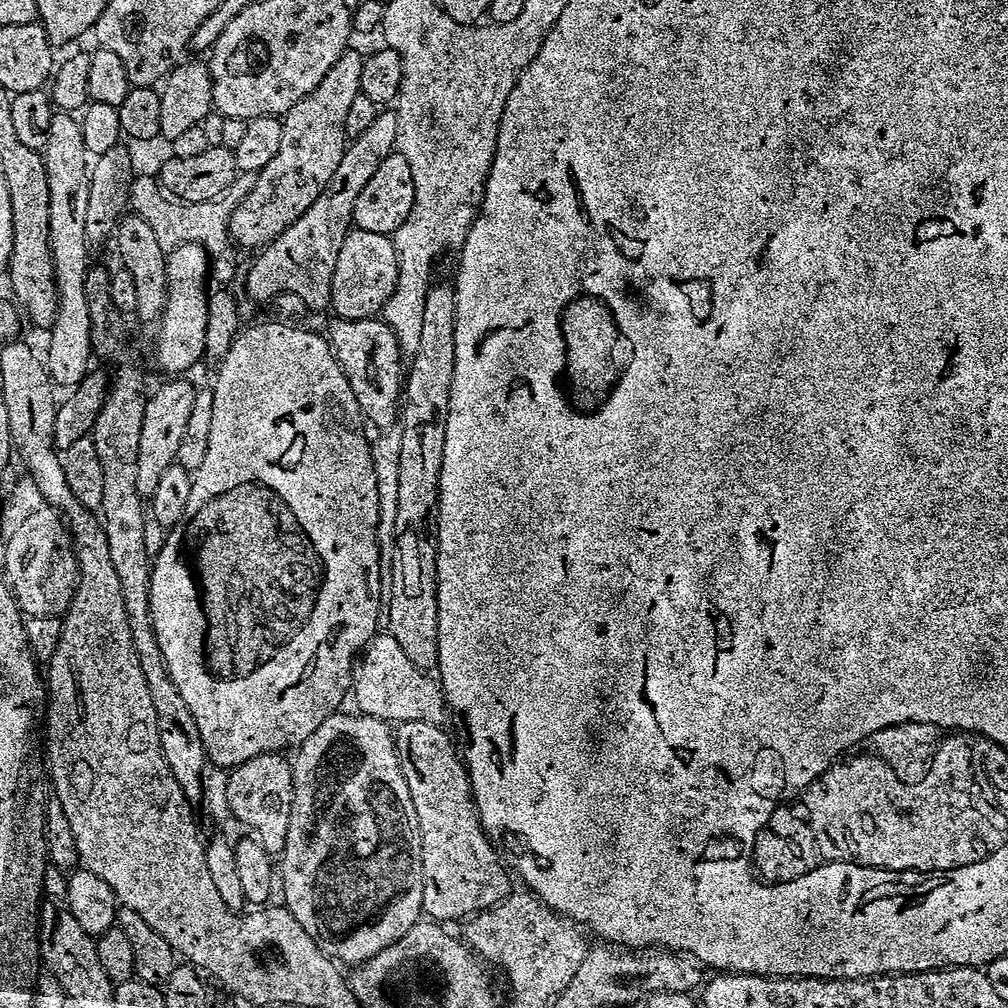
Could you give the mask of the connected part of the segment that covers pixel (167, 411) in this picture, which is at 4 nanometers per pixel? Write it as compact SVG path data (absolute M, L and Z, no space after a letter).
M168 378L164 385L161 386L160 389L157 390L156 393L151 393L148 396L148 401L146 402L146 410L142 414L142 434L138 437L138 478L136 479L136 486L138 488L138 494L141 498L151 498L154 494L154 486L158 486L158 478L162 476L162 470L166 470L169 465L177 463L178 457L176 456L180 452L180 443L184 440L184 435L188 432L188 423L192 420L192 411L196 408L196 392L192 389L192 384L188 380L184 380L188 378Z

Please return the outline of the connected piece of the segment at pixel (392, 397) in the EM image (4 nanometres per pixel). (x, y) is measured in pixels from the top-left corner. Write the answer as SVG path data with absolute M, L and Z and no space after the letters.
M332 318L326 331L326 339L331 355L336 355L335 363L344 373L348 383L347 391L354 398L358 398L360 415L364 417L369 425L372 424L376 430L387 430L397 423L398 413L402 407L402 389L406 379L406 368L402 361L400 343L396 332L383 318L370 320L341 320Z

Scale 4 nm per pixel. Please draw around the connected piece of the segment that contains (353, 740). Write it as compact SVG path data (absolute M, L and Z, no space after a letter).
M337 710L326 717L322 726L310 734L303 744L295 749L296 760L292 765L292 801L290 802L290 822L286 826L286 842L278 854L278 888L284 891L283 907L314 938L321 952L344 966L363 964L365 960L374 958L378 950L390 946L406 930L410 930L422 916L422 886L424 876L420 872L420 831L418 830L418 814L414 814L414 802L410 798L410 786L406 786L406 778L402 778L402 770L398 766L396 747L392 741L393 729L389 721L379 720L373 716L355 714L351 716L345 710Z

